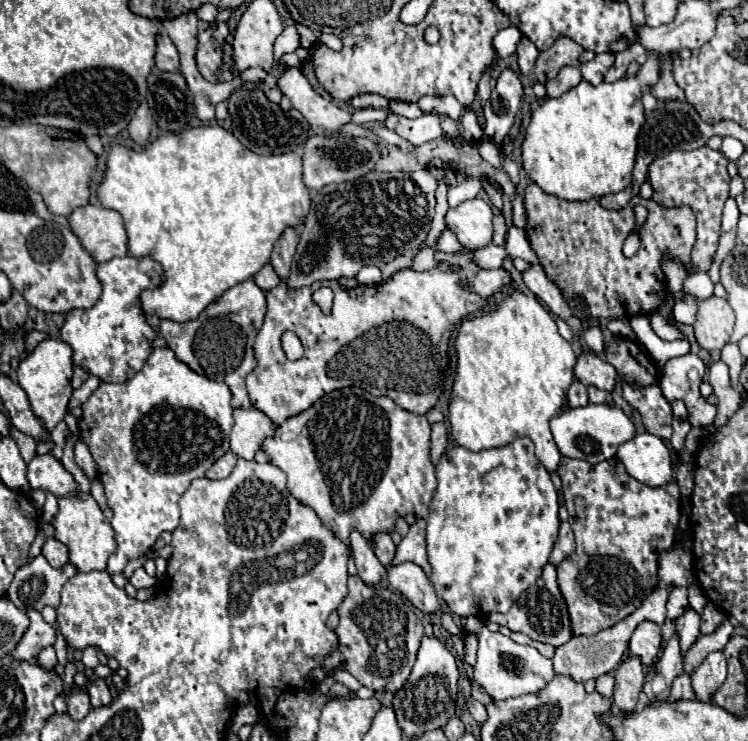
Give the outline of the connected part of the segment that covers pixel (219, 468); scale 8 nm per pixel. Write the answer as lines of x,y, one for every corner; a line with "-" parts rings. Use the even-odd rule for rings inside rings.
227,452
225,456
221,456
209,470
207,470
207,478
211,478
211,480
219,480
219,478
227,478
231,472
233,472
233,468
235,468
235,462
237,462
237,456
233,454
233,452

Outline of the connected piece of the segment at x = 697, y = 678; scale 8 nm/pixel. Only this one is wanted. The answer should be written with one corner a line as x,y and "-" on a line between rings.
711,652
691,674
697,698
701,702
709,702
711,694
725,682
725,676
727,676
727,660
723,652

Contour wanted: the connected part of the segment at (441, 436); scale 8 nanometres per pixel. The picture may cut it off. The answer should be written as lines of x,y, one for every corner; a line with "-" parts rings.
437,422
431,426
431,460
433,464
439,462
441,454
445,452
447,446
447,428
443,422

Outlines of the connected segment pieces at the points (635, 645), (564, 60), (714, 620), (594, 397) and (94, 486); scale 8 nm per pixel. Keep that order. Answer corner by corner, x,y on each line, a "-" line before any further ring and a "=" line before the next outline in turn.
641,622
631,640
629,640
629,654
641,656
641,662
645,666
653,664
661,652
661,628
655,622
=
569,38
557,40
549,50
541,52
537,58
537,68
535,68
537,80
545,84
547,80
555,78
563,66
579,66
581,52
583,48
577,42
=
707,602
703,616
701,616
701,634
711,634
723,622
723,618
725,618
725,614
721,612
721,608
=
589,386
587,392
589,392
589,402
593,402
593,404
609,404
609,406
613,404
611,394
605,392
605,390
599,390
595,386
=
95,478
93,482
91,482
91,496
97,500
97,504
99,504
99,508
107,514
107,518
111,518
111,512
109,512
109,508
107,508
107,504
105,504
105,494
103,494
103,486
101,486
101,482

